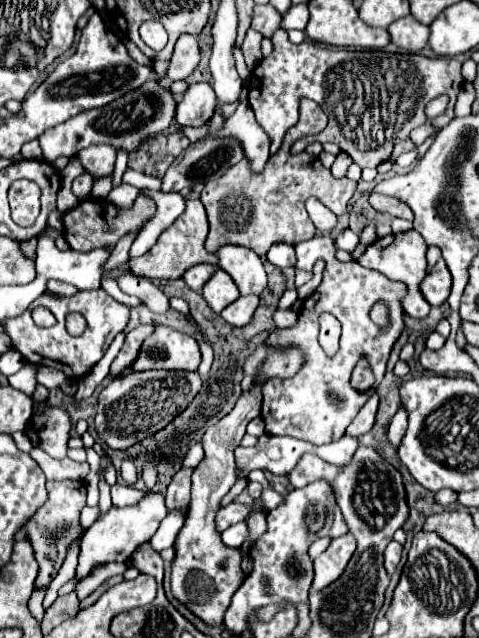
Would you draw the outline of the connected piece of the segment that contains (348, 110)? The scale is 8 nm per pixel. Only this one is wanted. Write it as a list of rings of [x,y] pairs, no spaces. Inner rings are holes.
[[[277,29],[271,37],[273,53],[265,57],[251,73],[251,87],[249,87],[249,101],[251,109],[255,113],[257,123],[265,129],[265,133],[271,139],[271,155],[281,147],[281,141],[297,121],[299,121],[299,101],[303,97],[315,101],[323,113],[327,113],[329,123],[327,127],[313,137],[303,137],[293,145],[293,151],[303,151],[311,141],[319,143],[335,143],[343,153],[347,153],[359,167],[377,167],[379,163],[387,161],[391,155],[395,143],[409,137],[409,131],[423,125],[427,121],[425,117],[425,105],[439,97],[447,95],[449,105],[443,115],[435,117],[431,123],[441,129],[453,119],[453,107],[455,97],[463,85],[461,77],[461,63],[457,59],[449,57],[437,57],[429,59],[423,55],[411,55],[411,53],[385,53],[385,51],[351,51],[351,49],[321,49],[321,45],[303,41],[299,45],[289,43],[287,33],[283,29]]]

